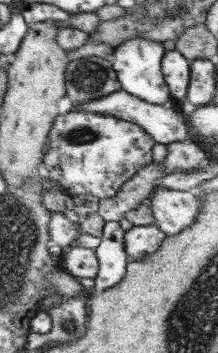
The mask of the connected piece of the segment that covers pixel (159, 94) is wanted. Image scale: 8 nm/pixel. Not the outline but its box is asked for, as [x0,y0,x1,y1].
[112,38,174,106]

